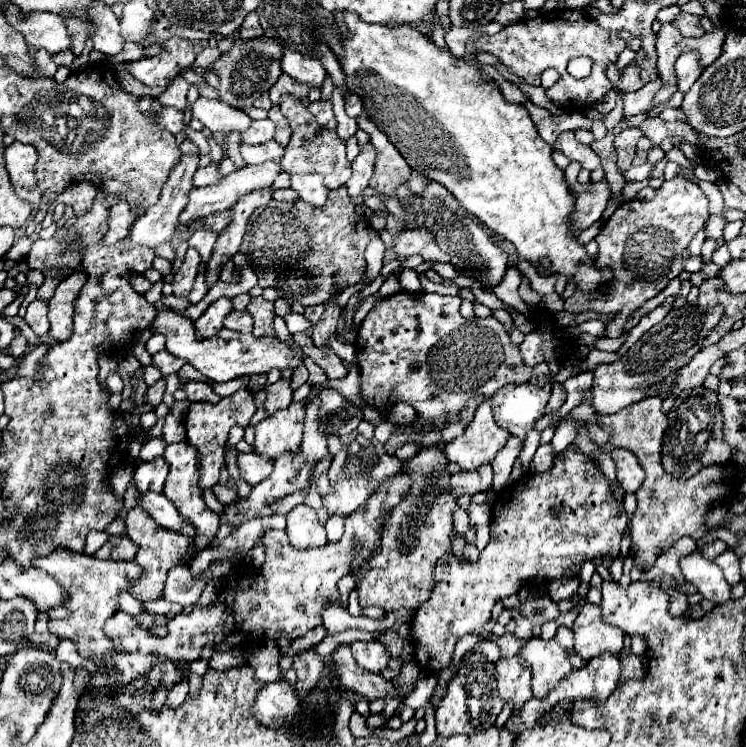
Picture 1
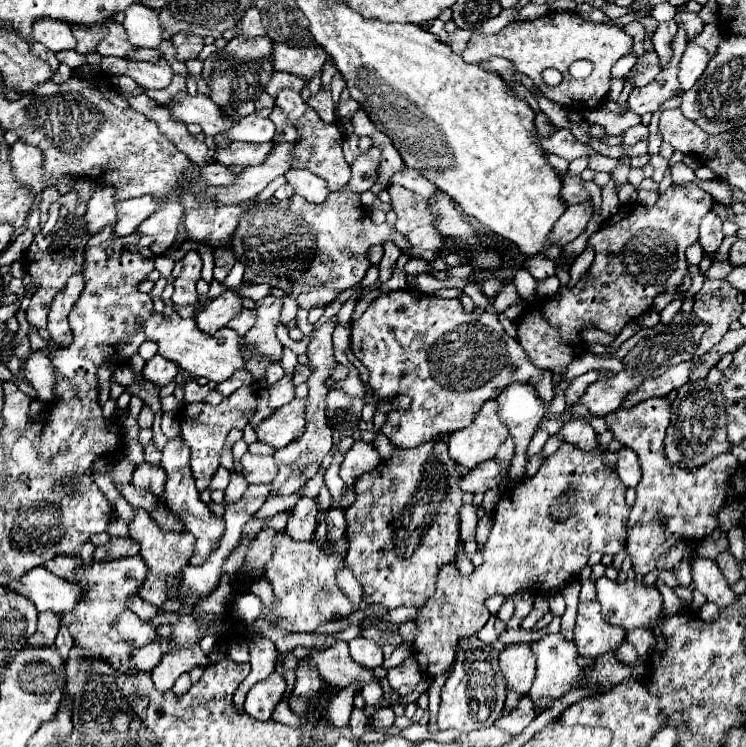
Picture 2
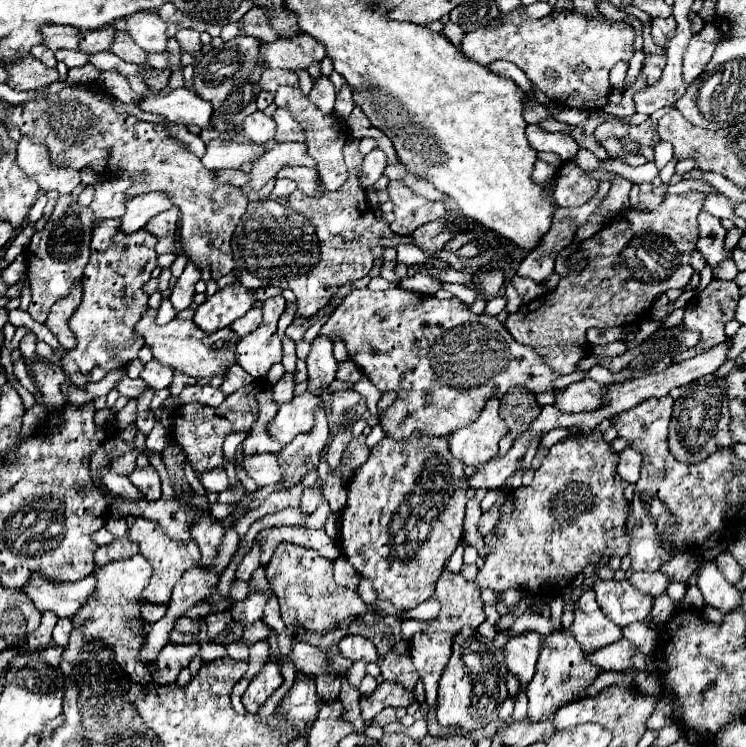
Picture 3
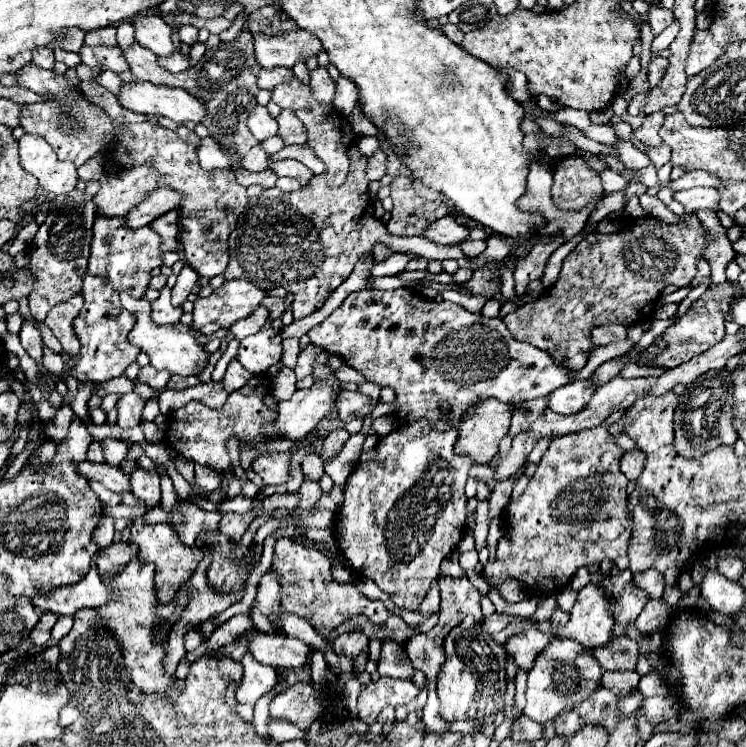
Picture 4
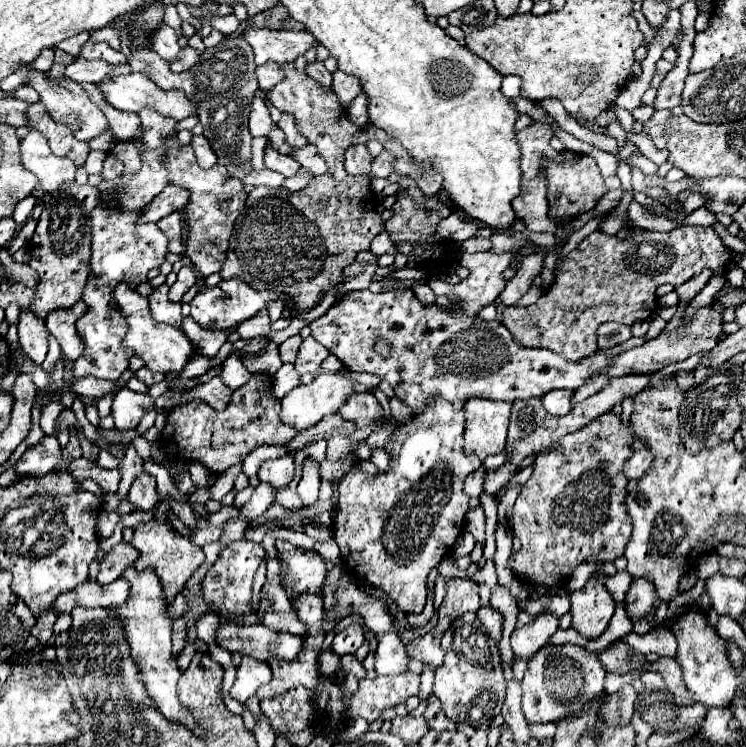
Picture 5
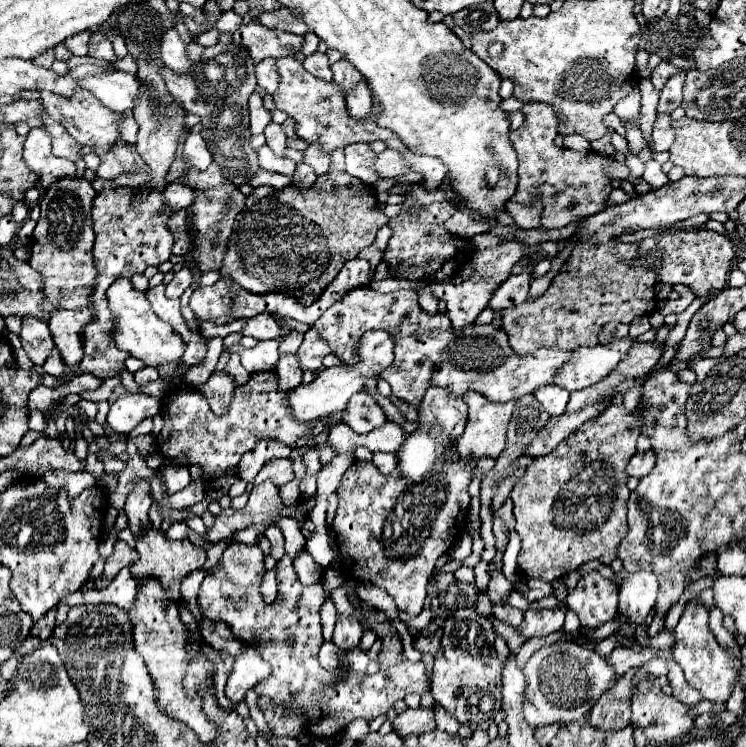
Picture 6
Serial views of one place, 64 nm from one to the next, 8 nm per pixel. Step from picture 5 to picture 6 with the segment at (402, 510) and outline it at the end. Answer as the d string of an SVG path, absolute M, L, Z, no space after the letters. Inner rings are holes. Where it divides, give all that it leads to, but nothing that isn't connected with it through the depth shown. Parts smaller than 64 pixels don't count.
M440 386L428 388L420 408L420 430L406 434L404 444L398 450L398 466L392 474L382 474L372 462L356 460L342 476L338 484L338 510L332 522L332 530L338 534L344 570L360 582L370 582L384 588L396 602L398 610L408 616L418 616L424 598L428 574L434 570L436 560L448 552L464 526L464 518L470 506L470 470L464 464L454 464L444 456L444 448L456 444L456 436L464 430L466 402L460 394L444 390Z

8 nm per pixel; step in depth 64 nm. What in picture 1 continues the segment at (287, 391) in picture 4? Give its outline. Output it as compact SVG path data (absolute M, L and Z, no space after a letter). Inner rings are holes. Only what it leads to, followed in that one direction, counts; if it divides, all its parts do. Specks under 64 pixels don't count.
M282 378L276 384L268 384L266 386L268 398L264 402L264 408L268 410L268 414L286 408L292 402L292 388L290 388L290 378Z

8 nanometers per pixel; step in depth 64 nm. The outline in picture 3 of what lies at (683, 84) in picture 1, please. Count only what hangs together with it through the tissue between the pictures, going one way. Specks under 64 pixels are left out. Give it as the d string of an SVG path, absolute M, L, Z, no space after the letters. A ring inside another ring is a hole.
M692 36L688 48L686 48L686 54L684 54L684 66L682 66L682 72L684 72L684 82L686 84L692 84L692 80L696 80L696 76L700 76L700 72L704 72L706 64L710 62L712 54L714 54L714 48L716 44L710 44L710 42L702 42L696 36Z

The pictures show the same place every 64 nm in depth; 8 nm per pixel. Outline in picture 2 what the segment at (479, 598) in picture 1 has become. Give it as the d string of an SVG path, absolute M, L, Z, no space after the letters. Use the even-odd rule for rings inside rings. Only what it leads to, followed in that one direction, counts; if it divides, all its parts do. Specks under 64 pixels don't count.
M562 442L562 446L544 460L538 474L530 480L522 480L510 490L510 500L506 496L498 502L494 510L494 526L488 542L484 544L484 564L474 570L472 576L462 576L454 564L446 564L440 568L440 576L436 582L436 592L428 604L424 604L418 616L418 642L414 640L412 652L418 662L420 672L434 680L444 674L456 654L458 640L464 636L476 634L490 618L490 612L484 600L490 594L510 596L520 590L558 590L568 582L576 580L580 570L586 566L588 556L592 552L600 554L618 554L626 546L626 522L630 508L624 502L626 486L620 484L616 470L604 464L606 448L600 444L592 450L580 450L574 444Z

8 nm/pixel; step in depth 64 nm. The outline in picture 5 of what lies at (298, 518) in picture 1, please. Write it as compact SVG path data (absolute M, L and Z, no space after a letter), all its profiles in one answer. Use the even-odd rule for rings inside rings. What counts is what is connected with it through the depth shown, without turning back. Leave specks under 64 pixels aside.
M314 458L304 460L304 474L302 474L302 480L298 482L296 490L298 490L304 506L310 506L316 502L318 490L320 490L320 476L318 476L318 462Z

